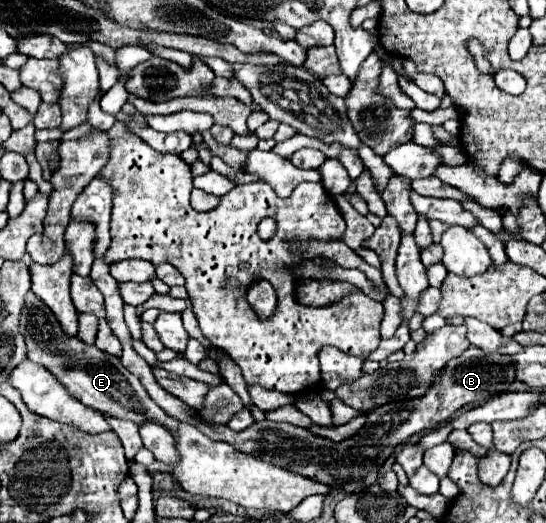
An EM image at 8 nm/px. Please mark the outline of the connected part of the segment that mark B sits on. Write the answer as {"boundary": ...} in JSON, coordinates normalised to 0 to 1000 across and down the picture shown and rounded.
{"boundary":[[[176,495],[165,533],[172,537],[172,545],[183,553],[183,560],[190,564],[194,576],[194,614],[201,621],[201,629],[209,633],[209,641],[223,652],[227,660],[227,675],[223,675],[223,698],[256,725],[256,732],[267,740],[267,748],[275,751],[275,759],[297,778],[304,782],[308,793],[355,813],[359,820],[366,820],[370,828],[377,828],[381,836],[388,836],[392,843],[414,843],[421,851],[429,851],[432,859],[458,866],[487,885],[509,889],[509,893],[524,893],[531,901],[546,901],[549,908],[560,908],[568,916],[579,916],[586,924],[604,927],[608,935],[623,931],[634,935],[637,943],[648,939],[663,939],[670,931],[678,931],[689,916],[692,916],[692,897],[700,893],[700,885],[718,870],[718,862],[744,847],[755,832],[777,824],[777,820],[802,820],[810,813],[817,813],[824,805],[824,797],[832,793],[832,786],[839,786],[842,778],[864,771],[886,771],[890,763],[905,759],[908,751],[927,748],[941,728],[945,728],[945,706],[941,706],[941,690],[934,686],[934,679],[919,679],[919,675],[886,675],[875,663],[861,663],[853,667],[842,683],[828,686],[810,713],[802,717],[802,725],[795,725],[795,740],[788,740],[788,748],[773,759],[773,763],[747,763],[747,767],[718,767],[707,771],[700,778],[689,778],[685,786],[670,790],[674,809],[659,820],[659,828],[652,828],[648,836],[626,843],[626,847],[604,847],[601,839],[582,839],[582,832],[568,832],[564,820],[553,816],[538,816],[531,809],[502,809],[502,805],[469,805],[462,809],[454,820],[447,824],[425,824],[418,813],[392,813],[374,805],[370,797],[363,797],[359,786],[352,786],[348,778],[341,778],[335,771],[311,755],[308,748],[300,748],[278,713],[278,702],[238,663],[238,633],[231,633],[231,618],[227,618],[227,579],[220,572],[220,556],[216,556],[216,537],[201,526],[201,507],[194,507],[190,495]]]}

